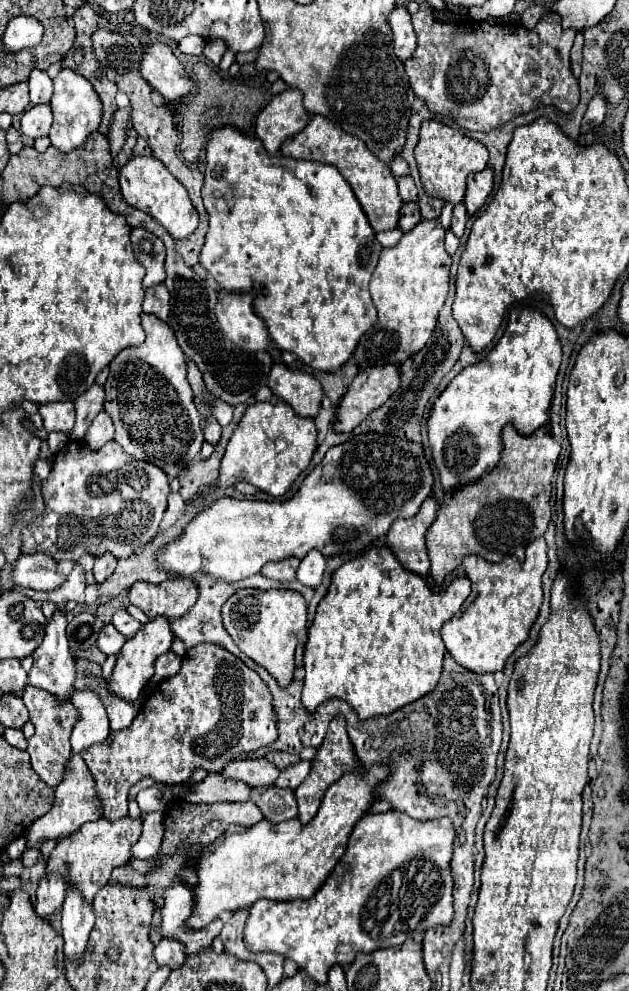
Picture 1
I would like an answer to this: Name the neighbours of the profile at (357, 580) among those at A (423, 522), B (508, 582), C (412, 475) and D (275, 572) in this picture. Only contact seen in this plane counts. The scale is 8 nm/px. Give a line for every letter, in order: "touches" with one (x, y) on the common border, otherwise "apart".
A: touches (400, 562)
B: touches (455, 613)
C: touches (367, 549)
D: apart

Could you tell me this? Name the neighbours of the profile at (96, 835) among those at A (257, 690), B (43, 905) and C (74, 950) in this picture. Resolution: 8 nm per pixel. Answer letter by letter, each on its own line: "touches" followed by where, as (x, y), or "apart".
A: touches (113, 821)
B: touches (60, 875)
C: touches (80, 894)

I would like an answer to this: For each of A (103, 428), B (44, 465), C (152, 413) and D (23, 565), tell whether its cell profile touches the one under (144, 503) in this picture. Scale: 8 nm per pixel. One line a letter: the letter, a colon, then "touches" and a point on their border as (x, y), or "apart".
A: touches (97, 449)
B: touches (51, 471)
C: touches (142, 459)
D: touches (41, 553)

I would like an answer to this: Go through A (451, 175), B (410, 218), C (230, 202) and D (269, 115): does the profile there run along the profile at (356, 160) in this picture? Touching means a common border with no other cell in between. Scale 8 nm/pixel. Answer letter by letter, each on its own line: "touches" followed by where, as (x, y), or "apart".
A: apart
B: touches (399, 214)
C: touches (342, 177)
D: touches (294, 134)

